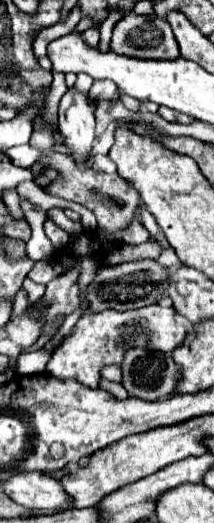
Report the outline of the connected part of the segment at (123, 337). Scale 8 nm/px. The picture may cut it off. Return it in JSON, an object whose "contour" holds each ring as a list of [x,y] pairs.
{"contour":[[[148,305],[142,309],[130,311],[102,311],[102,313],[84,313],[74,327],[74,333],[64,337],[64,341],[56,347],[52,359],[48,361],[46,371],[56,379],[76,379],[86,387],[98,387],[100,369],[104,365],[120,365],[120,359],[132,343],[144,343],[152,349],[172,353],[184,339],[186,329],[176,325],[174,309]]]}

